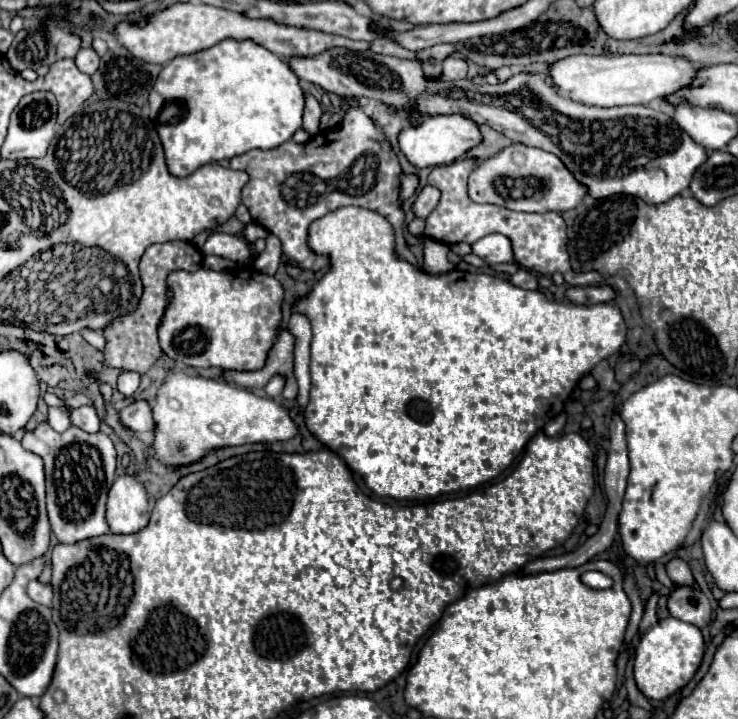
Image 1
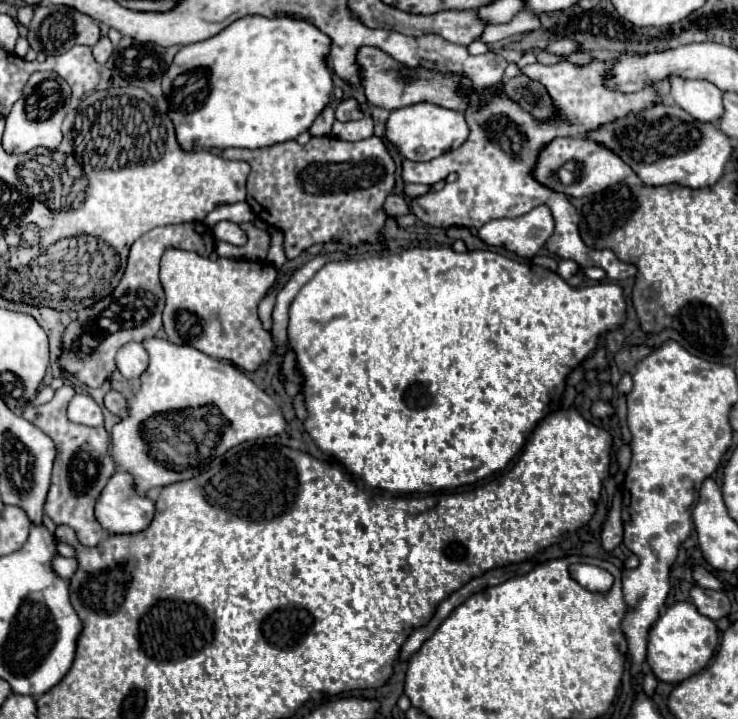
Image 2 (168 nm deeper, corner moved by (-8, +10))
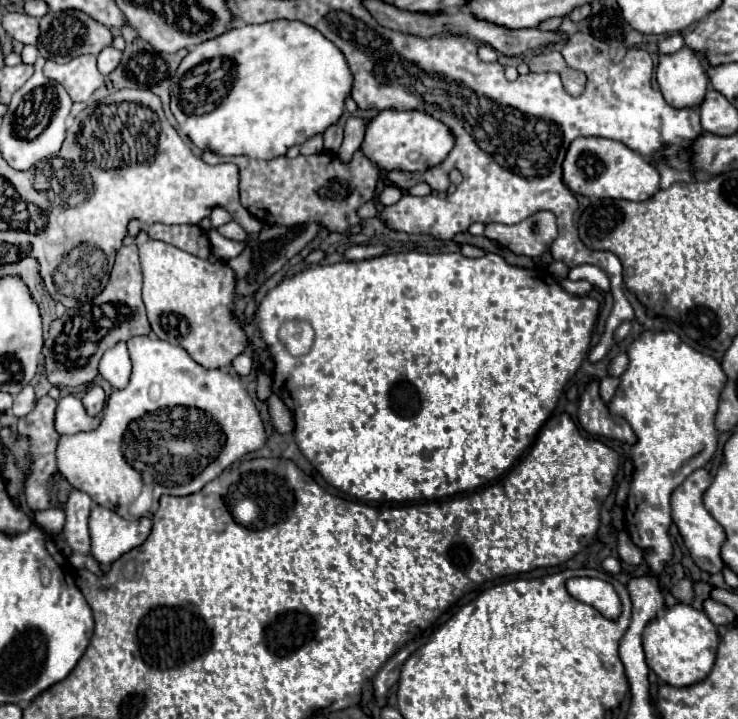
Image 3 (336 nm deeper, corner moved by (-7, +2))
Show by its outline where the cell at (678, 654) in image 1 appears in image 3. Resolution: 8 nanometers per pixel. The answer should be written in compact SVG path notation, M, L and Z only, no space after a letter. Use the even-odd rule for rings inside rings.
M675 604L659 618L653 618L643 632L643 648L649 668L671 686L691 686L707 678L713 668L719 636L715 624L703 610L687 604Z

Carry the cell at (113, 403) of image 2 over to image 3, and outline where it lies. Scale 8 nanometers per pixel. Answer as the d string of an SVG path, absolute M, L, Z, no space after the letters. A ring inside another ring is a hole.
M91 386L91 388L85 392L85 396L81 398L81 402L83 402L87 414L97 416L97 414L101 414L101 410L103 410L103 406L105 406L105 392L103 392L99 386Z

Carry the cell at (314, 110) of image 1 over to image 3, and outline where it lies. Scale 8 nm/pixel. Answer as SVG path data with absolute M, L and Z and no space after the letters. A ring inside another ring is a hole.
M313 136L309 138L303 146L301 146L301 154L309 156L309 154L321 154L323 152L323 136Z

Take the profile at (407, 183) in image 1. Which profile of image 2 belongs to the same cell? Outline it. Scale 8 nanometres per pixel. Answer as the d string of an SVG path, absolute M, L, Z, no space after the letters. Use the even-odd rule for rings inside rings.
M391 194L384 203L384 210L389 216L406 215L409 212L409 204L404 195Z

